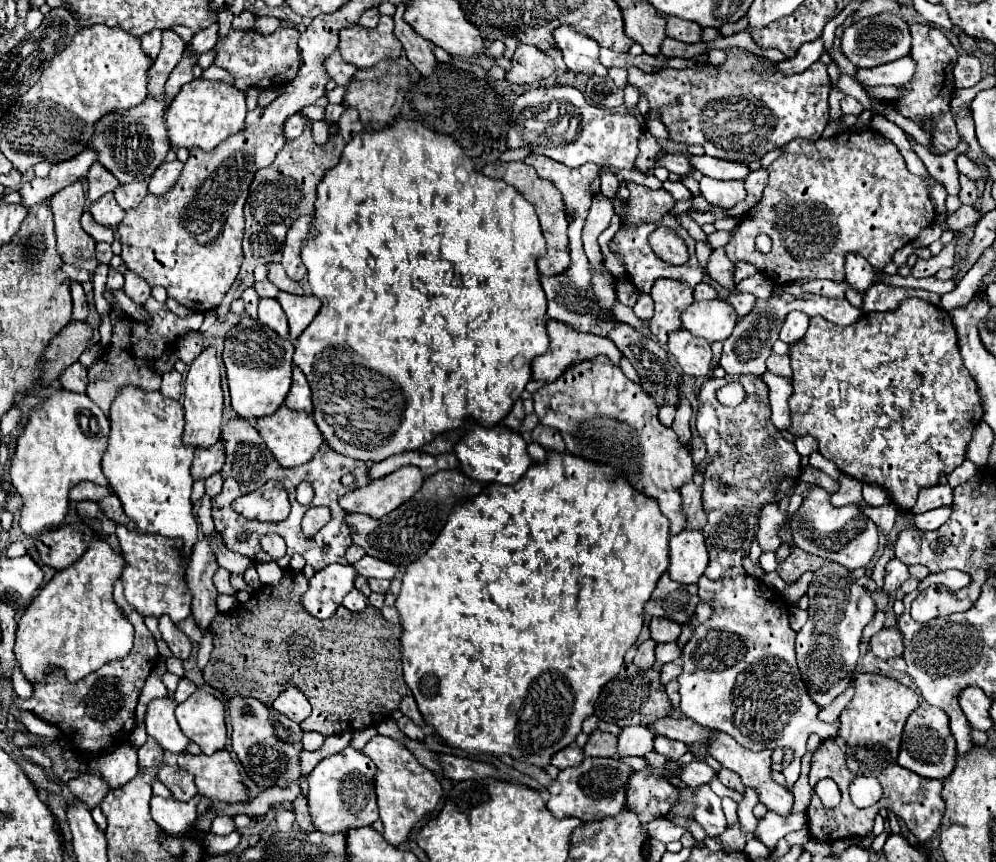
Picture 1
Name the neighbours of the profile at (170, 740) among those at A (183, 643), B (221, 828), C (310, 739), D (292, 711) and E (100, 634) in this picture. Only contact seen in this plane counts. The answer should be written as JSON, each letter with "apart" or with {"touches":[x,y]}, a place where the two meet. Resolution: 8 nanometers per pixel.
{"A":"apart","B":"apart","C":"apart","D":"apart","E":"apart"}

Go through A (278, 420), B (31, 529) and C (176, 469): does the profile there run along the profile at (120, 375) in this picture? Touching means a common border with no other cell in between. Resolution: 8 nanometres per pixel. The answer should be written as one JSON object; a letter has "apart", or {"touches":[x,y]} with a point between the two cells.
{"A":"apart","B":{"touches":[97,405]},"C":{"touches":[125,387]}}

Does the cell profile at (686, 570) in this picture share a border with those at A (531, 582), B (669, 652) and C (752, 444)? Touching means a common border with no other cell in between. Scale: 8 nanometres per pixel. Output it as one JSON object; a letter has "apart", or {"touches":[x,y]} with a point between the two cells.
{"A":{"touches":[668,554]},"B":"apart","C":{"touches":[706,549]}}

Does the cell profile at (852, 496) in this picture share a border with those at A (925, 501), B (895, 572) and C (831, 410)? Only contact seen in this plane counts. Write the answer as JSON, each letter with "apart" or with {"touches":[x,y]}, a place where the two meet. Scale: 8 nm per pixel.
{"A":"apart","B":"apart","C":{"touches":[853,478]}}

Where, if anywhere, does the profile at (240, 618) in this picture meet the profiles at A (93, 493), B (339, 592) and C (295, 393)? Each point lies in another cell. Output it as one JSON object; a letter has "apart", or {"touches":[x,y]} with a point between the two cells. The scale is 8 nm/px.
{"A":"apart","B":{"touches":[312,614]},"C":"apart"}

